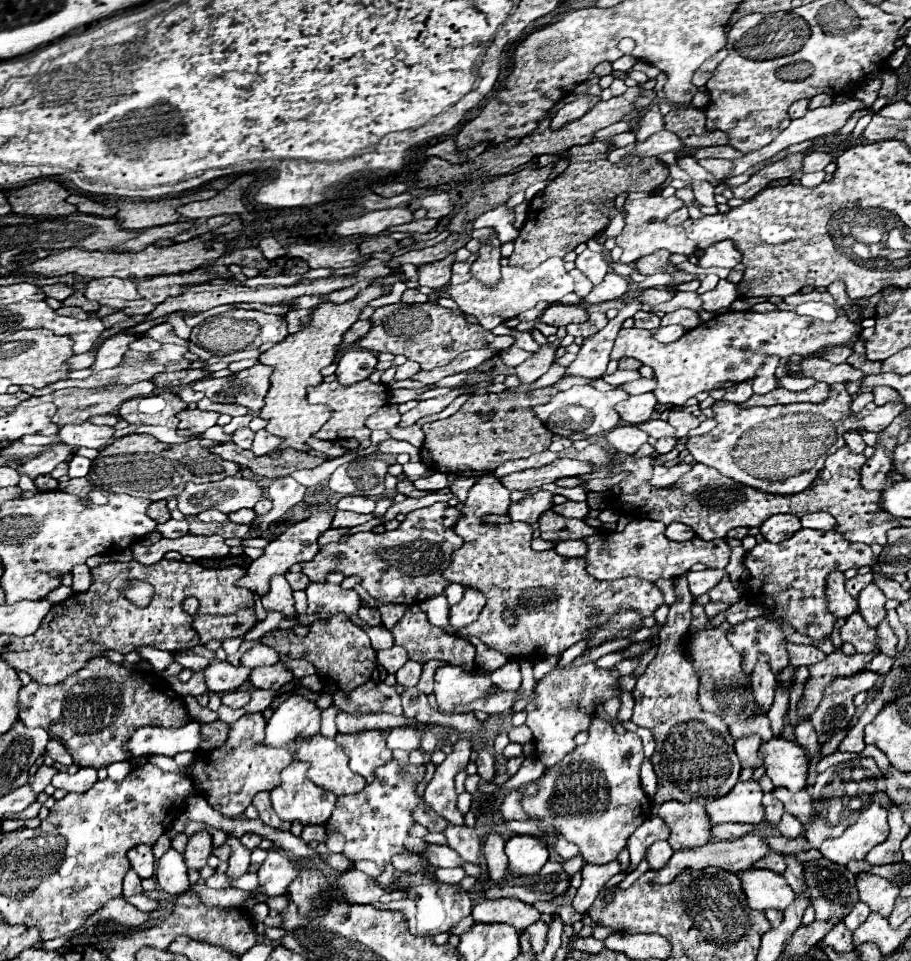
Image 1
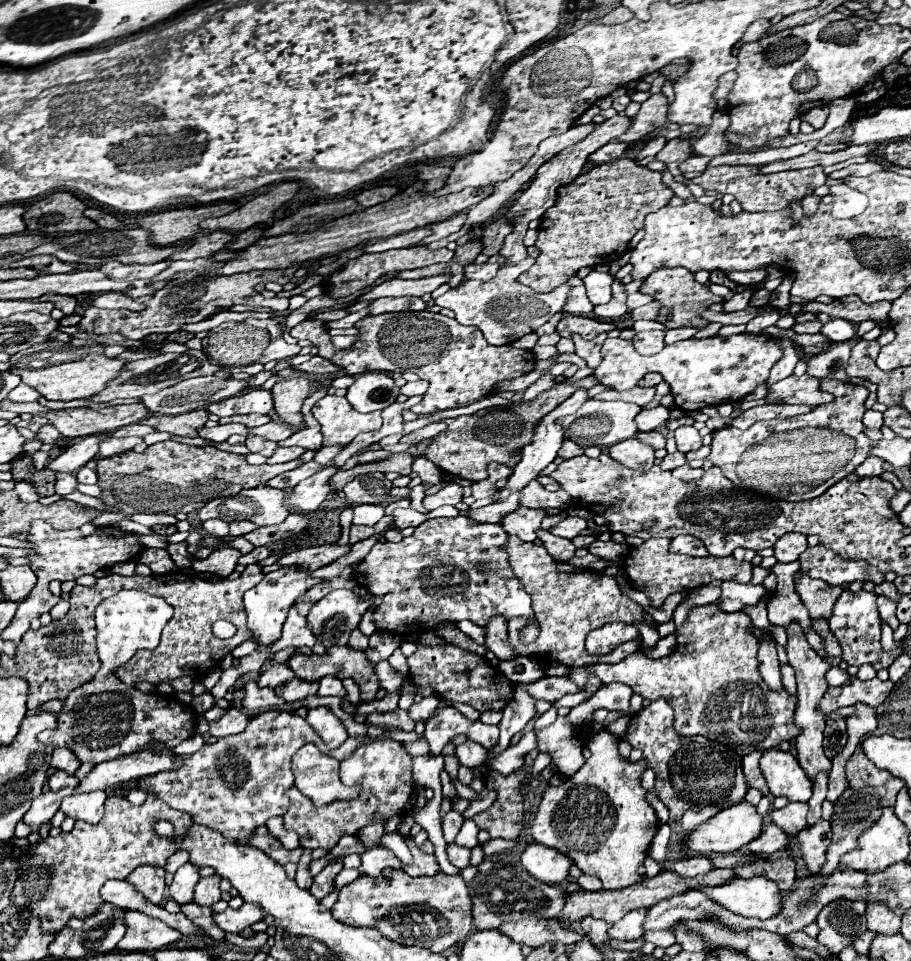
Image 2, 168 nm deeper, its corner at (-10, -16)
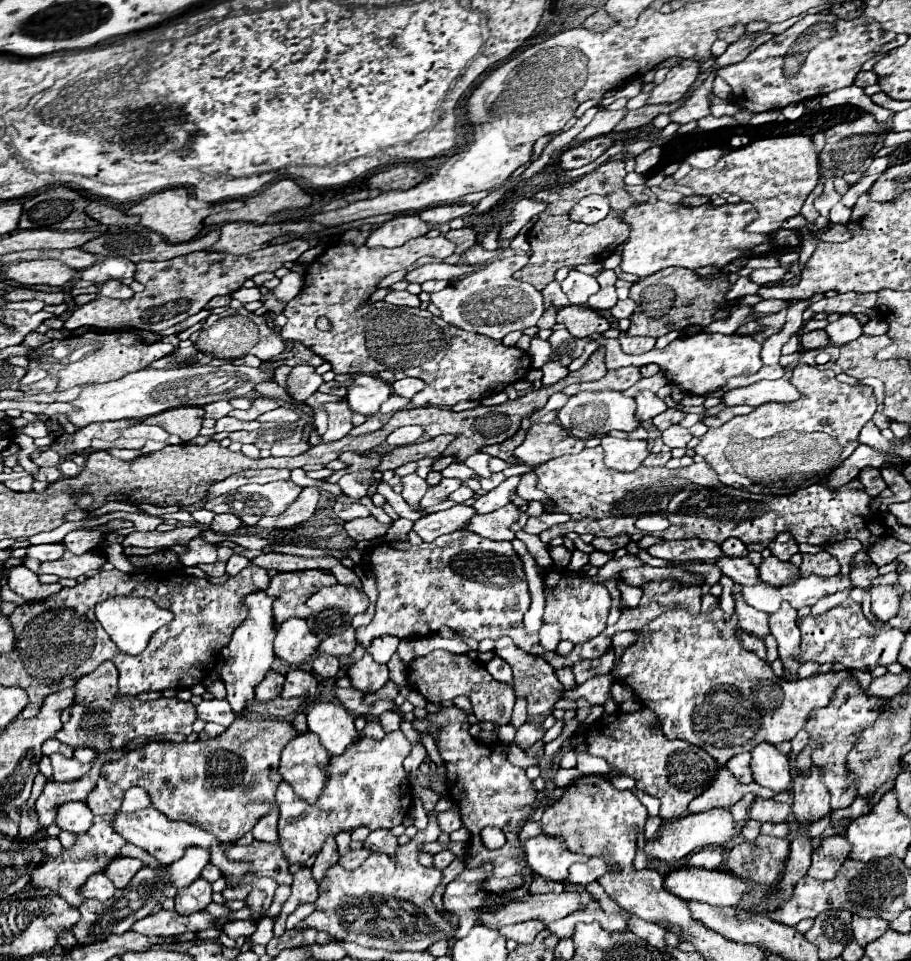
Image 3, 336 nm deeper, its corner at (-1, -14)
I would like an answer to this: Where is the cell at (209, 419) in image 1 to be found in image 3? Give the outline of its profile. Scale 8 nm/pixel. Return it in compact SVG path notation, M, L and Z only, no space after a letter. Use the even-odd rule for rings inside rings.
M221 418L217 420L217 426L215 426L215 432L235 432L235 430L257 430L261 426L259 420L253 420L253 422L243 422L243 420L237 420L237 418Z

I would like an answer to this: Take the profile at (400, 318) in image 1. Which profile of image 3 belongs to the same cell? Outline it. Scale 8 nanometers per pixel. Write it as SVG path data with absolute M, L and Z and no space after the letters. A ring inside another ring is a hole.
M443 236L437 238L415 238L399 248L369 248L369 246L355 246L351 242L341 242L327 248L315 262L307 266L305 272L305 286L299 296L287 302L283 314L287 316L287 324L281 328L283 340L297 340L319 354L323 360L331 362L335 374L377 374L381 370L399 370L405 376L421 378L425 388L411 400L415 407L426 406L453 406L459 400L479 400L487 398L495 392L505 390L509 384L521 380L527 370L531 368L531 358L527 352L519 348L503 346L501 340L493 340L489 336L463 332L455 326L449 326L441 318L437 318L428 310L411 307L387 309L384 302L369 302L371 294L377 290L379 282L395 270L406 270L423 256L433 256L437 260L445 260L455 250L455 244ZM319 316L327 316L333 324L331 332L321 332L315 322Z

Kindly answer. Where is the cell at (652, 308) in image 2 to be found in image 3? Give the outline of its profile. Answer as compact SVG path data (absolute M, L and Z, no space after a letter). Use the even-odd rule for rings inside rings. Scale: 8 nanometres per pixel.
M627 298L627 300L619 300L619 302L611 308L611 314L619 320L619 318L629 318L629 316L633 314L633 310L635 310L635 304Z

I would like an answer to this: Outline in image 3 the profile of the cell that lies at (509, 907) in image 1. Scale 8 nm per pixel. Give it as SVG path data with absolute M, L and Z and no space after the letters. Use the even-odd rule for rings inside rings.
M531 920L531 922L521 922L521 924L515 924L515 926L507 926L501 930L501 934L505 938L511 938L515 940L517 944L531 944L535 940L535 936L545 928L543 922L539 920Z

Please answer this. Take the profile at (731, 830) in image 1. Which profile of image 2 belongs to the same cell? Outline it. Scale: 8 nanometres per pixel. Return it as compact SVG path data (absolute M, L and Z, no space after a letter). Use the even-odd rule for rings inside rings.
M766 824L760 838L752 840L746 850L752 854L772 854L784 848L784 840L788 840L788 834L784 830L780 830L776 824Z

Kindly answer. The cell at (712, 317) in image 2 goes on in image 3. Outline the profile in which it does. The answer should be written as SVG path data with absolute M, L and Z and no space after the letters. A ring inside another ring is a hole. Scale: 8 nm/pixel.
M768 299L759 302L757 306L753 306L753 312L757 312L759 316L765 316L765 314L775 314L775 312L781 312L785 308L789 308L791 304L785 302L785 300Z

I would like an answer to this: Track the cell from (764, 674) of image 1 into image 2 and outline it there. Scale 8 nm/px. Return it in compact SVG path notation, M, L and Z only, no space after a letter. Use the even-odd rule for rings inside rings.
M760 642L758 648L758 662L760 662L760 676L772 690L782 690L782 678L780 678L780 662L776 656L774 642Z

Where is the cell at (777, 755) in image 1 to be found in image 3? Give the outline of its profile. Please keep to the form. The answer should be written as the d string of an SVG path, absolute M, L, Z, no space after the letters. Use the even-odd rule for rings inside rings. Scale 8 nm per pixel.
M763 742L751 750L751 772L759 786L771 788L773 792L787 792L791 788L789 760L775 746Z

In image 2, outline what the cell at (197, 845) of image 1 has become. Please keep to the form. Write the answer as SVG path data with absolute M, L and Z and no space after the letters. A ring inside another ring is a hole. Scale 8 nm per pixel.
M212 874L206 878L200 878L194 888L194 902L202 906L212 906L220 900L220 876Z

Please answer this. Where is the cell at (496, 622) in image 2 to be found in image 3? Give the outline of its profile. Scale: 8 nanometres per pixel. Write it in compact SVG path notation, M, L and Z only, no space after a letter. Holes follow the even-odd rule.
M501 638L497 642L497 648L495 648L495 654L501 656L511 668L513 668L513 676L515 676L515 694L517 698L525 696L527 698L527 704L529 704L529 716L543 716L547 714L549 710L553 710L555 702L561 700L561 694L563 694L563 684L557 680L555 676L555 670L539 656L533 656L533 654L527 654L525 650L517 648L513 644L511 638Z

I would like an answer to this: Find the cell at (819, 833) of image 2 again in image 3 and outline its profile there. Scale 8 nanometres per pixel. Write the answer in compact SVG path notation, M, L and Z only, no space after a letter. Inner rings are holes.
M831 836L823 840L823 846L813 852L813 864L809 868L809 876L817 880L833 880L843 862L851 852L851 844L845 836Z

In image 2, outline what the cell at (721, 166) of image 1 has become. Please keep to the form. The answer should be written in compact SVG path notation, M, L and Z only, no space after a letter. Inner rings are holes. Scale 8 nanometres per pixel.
M718 166L707 168L704 176L694 178L692 182L700 182L704 190L714 190L720 194L732 194L746 212L764 212L764 210L782 210L788 208L792 200L802 200L806 194L812 194L818 186L826 184L826 174L820 166L806 170L790 170L764 176L760 166Z

